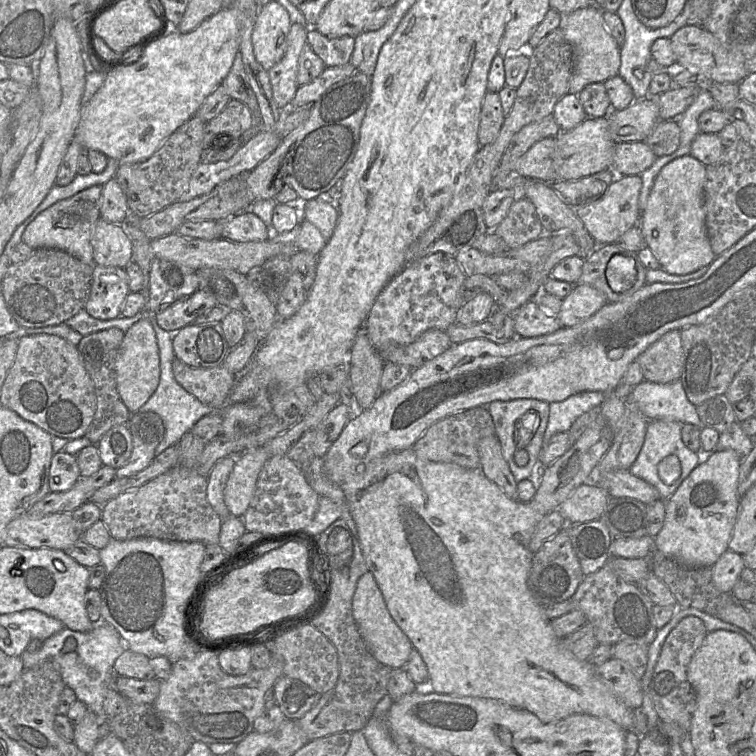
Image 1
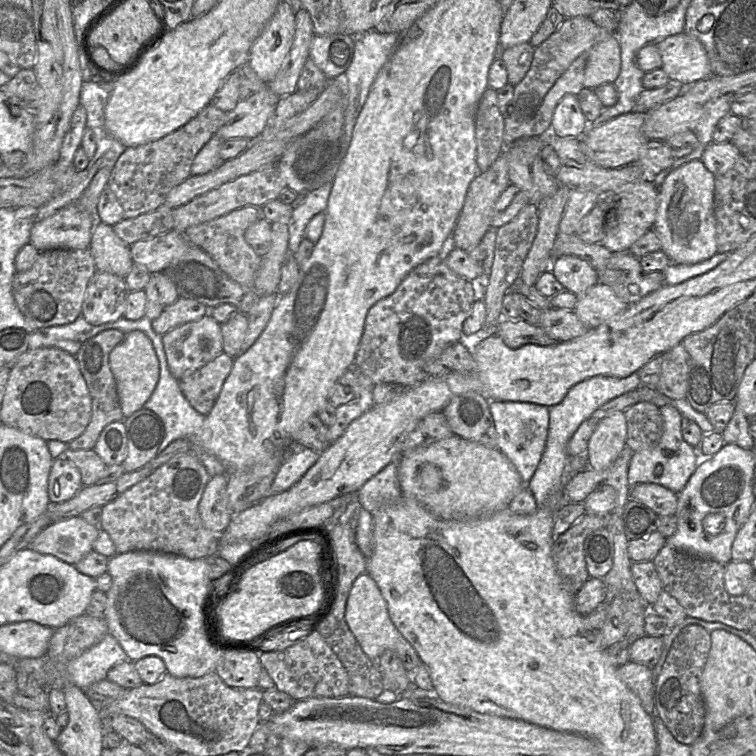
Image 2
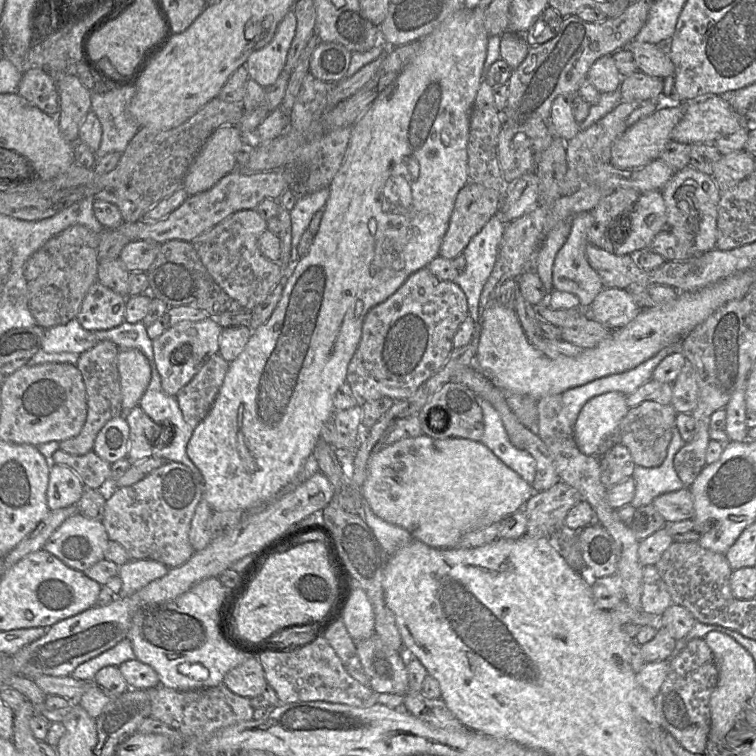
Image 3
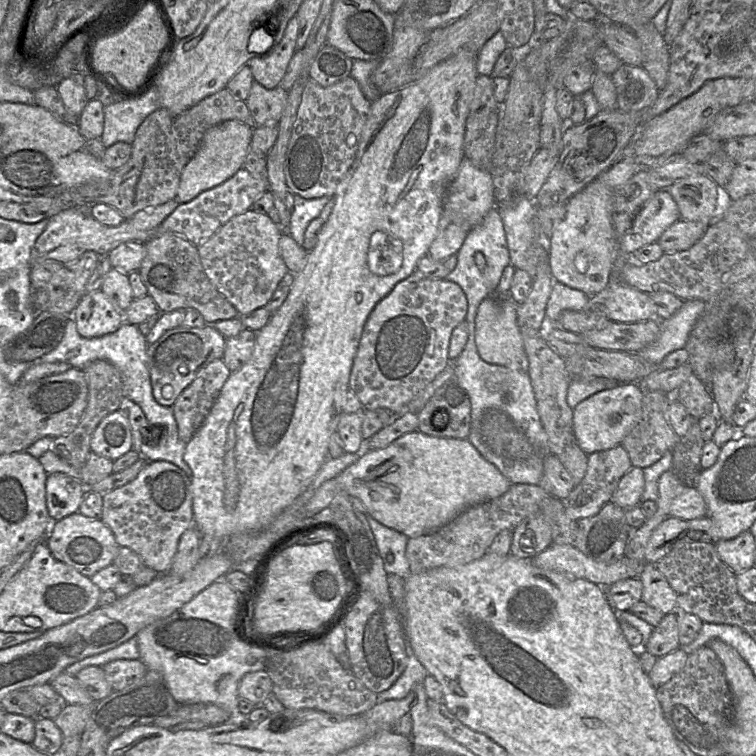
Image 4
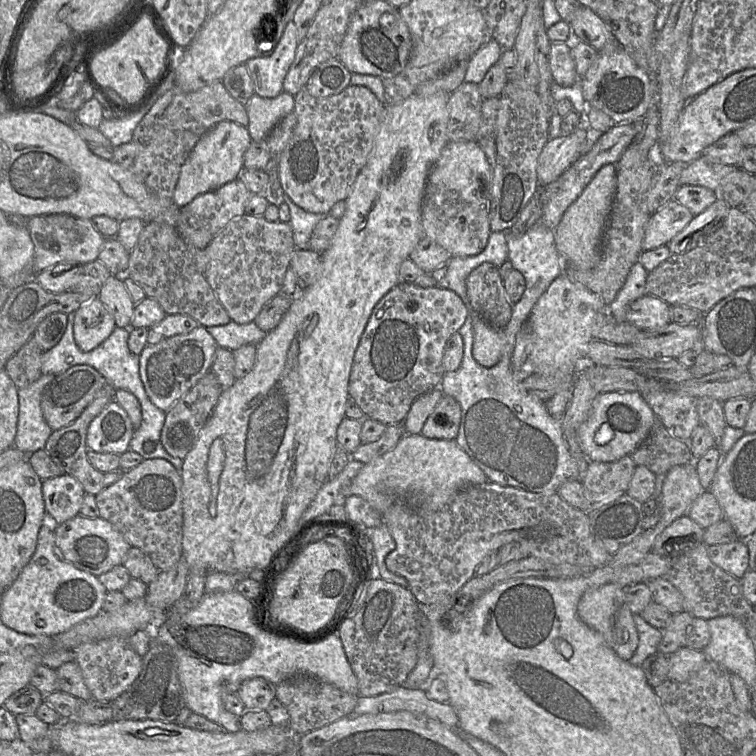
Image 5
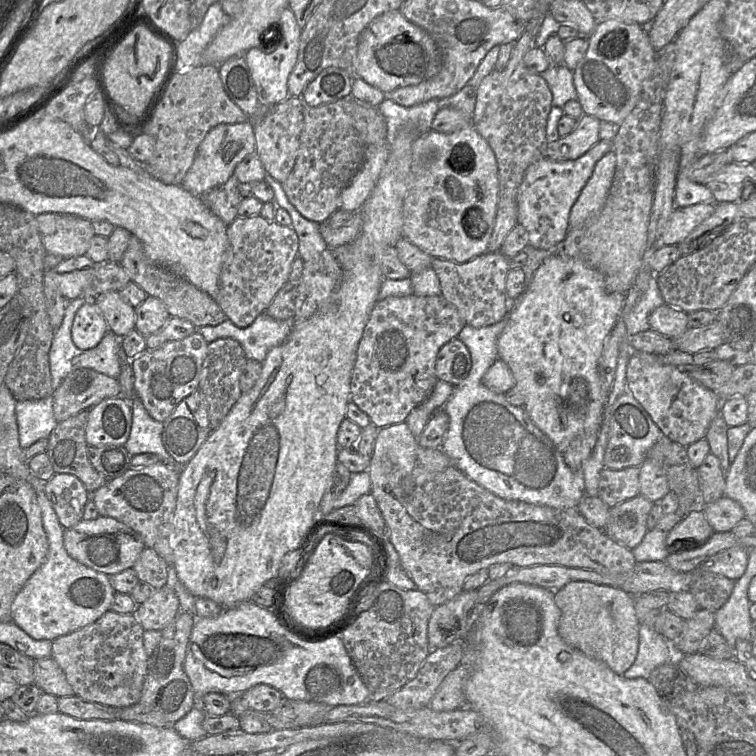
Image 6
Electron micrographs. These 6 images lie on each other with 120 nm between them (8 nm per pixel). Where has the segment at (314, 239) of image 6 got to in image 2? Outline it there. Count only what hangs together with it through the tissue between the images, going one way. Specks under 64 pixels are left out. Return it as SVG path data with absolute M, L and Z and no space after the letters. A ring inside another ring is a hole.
M333 182L326 183L306 194L305 198L294 207L288 220L289 250L291 253L295 254L298 251L310 220L320 212L325 213L332 187Z

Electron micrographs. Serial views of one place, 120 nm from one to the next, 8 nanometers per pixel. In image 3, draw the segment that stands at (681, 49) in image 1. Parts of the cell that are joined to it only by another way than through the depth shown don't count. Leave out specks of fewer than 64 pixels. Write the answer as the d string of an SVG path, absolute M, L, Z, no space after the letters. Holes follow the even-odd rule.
M633 40L626 49L632 52L638 71L661 79L674 75L675 66L665 45Z

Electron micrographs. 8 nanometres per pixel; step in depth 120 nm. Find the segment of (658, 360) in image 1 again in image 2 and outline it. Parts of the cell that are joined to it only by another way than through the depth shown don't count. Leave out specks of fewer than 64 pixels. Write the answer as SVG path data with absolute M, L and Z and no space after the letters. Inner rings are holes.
M678 344L662 354L662 370L656 390L667 397L685 399L689 372L689 354Z

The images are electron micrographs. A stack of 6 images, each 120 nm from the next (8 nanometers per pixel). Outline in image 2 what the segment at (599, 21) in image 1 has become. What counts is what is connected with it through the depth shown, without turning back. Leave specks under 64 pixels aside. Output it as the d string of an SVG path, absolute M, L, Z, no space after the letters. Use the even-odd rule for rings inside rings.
M616 35L598 43L591 51L584 73L584 88L614 83L621 69L621 49Z

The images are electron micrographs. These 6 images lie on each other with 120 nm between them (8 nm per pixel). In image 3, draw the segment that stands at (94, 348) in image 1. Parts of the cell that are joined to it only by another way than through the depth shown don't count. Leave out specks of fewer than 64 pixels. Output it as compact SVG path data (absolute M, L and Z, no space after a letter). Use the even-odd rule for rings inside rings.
M109 340L96 344L79 355L76 366L80 371L86 389L87 416L81 432L59 443L59 450L74 456L82 456L93 449L95 438L102 427L122 413L122 394L117 366L119 348Z

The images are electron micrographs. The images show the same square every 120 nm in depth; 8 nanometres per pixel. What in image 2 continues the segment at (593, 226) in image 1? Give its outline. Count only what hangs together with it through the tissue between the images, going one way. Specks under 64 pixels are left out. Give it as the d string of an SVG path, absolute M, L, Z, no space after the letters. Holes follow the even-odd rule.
M639 180L629 190L613 195L615 207L604 218L605 235L600 244L611 252L627 252L631 245L652 229L658 207L658 187L653 181Z

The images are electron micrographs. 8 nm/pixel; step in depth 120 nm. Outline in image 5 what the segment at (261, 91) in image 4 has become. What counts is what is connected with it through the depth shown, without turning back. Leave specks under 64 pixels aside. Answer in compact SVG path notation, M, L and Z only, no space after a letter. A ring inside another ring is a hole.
M284 90L274 98L254 93L246 105L249 118L247 128L252 141L265 139L283 117L294 111L294 106L295 96Z

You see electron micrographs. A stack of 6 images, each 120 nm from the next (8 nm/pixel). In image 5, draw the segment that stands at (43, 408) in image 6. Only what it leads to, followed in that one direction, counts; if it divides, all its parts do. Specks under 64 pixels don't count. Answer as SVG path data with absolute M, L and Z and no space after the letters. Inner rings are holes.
M42 374L29 386L18 389L19 415L13 447L28 455L44 449L52 433L44 420L40 402L44 388L55 376Z

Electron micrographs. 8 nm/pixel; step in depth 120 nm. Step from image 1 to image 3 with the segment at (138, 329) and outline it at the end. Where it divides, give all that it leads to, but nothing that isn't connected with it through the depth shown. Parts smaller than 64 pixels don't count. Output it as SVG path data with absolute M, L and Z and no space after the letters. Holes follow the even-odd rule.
M137 349L119 350L117 366L124 415L139 405L151 379L151 367L145 355Z

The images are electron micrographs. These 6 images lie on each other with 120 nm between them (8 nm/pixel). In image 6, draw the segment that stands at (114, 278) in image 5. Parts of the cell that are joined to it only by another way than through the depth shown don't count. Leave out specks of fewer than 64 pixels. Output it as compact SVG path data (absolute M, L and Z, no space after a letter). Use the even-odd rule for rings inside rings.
M119 291L104 292L95 299L88 300L94 300L101 310L107 321L109 332L123 338L135 329L135 308L122 297Z

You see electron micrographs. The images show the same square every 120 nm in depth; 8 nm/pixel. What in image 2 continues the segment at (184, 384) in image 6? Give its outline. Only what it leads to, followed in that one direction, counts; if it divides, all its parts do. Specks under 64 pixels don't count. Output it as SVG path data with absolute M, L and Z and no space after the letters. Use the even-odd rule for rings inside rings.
M209 314L170 330L163 335L162 341L169 370L177 380L202 368L223 352L221 324Z

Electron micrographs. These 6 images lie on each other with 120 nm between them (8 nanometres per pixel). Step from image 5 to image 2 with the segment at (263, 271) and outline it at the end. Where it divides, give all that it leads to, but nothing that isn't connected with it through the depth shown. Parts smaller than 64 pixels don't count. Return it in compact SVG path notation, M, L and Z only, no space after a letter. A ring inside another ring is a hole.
M246 206L211 221L191 226L186 230L185 236L193 246L209 254L232 280L243 286L254 287L262 258L246 242L245 231L260 219L259 207Z

